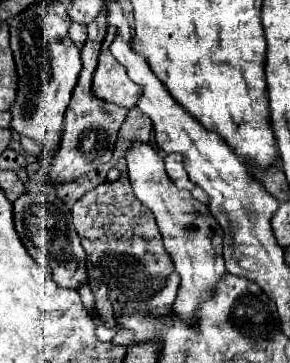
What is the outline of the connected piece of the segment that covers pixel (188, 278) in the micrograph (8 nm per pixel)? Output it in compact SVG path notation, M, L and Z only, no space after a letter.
M133 141L125 159L127 159L127 177L133 185L133 193L145 207L153 211L159 231L163 235L165 249L173 257L175 271L181 275L181 285L177 299L173 303L173 311L181 317L181 321L191 321L193 313L197 311L197 305L213 297L217 281L221 281L221 277L225 275L225 261L221 257L223 253L221 225L213 221L209 207L197 201L191 195L191 191L181 191L169 181L163 167L163 157L149 143Z

